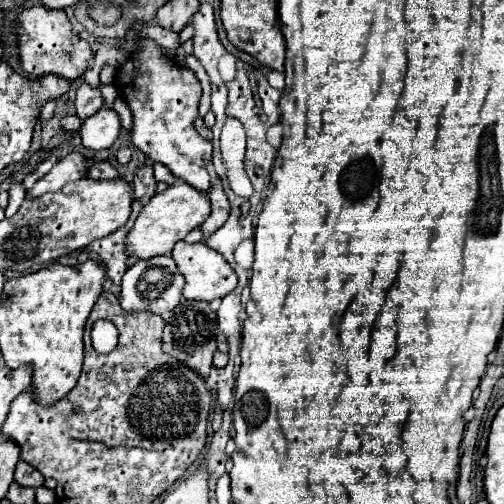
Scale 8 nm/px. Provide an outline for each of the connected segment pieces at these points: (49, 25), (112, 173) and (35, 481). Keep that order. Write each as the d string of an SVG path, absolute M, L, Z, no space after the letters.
M42 5L26 7L18 13L16 21L16 39L18 39L18 57L20 65L30 75L58 75L68 81L74 81L92 67L92 49L88 41L80 39L68 21L66 11L44 9Z
M104 161L104 163L96 163L90 171L88 171L88 177L90 179L118 179L120 175L118 175L118 171L108 163L108 161Z
M18 461L18 465L16 465L16 483L24 485L24 487L38 489L44 483L44 477L36 469L32 469L32 465L28 465L26 461Z

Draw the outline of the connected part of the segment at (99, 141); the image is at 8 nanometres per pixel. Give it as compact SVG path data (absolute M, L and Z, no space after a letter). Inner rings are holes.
M104 107L96 115L86 119L80 127L82 145L92 151L110 149L112 143L118 139L118 133L120 133L120 119L116 111Z

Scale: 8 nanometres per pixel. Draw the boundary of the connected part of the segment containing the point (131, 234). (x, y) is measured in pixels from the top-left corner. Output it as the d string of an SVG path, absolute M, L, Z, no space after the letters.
M178 181L176 185L156 193L138 213L134 227L126 235L126 253L132 259L152 259L156 255L166 255L172 251L176 241L182 241L192 229L200 227L210 215L208 195L192 189L188 183Z

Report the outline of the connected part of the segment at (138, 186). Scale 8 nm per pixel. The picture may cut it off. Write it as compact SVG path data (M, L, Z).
M150 161L142 163L136 169L132 187L134 187L136 199L146 199L146 197L152 197L156 193L156 179L154 179L154 169L152 169L152 163Z

